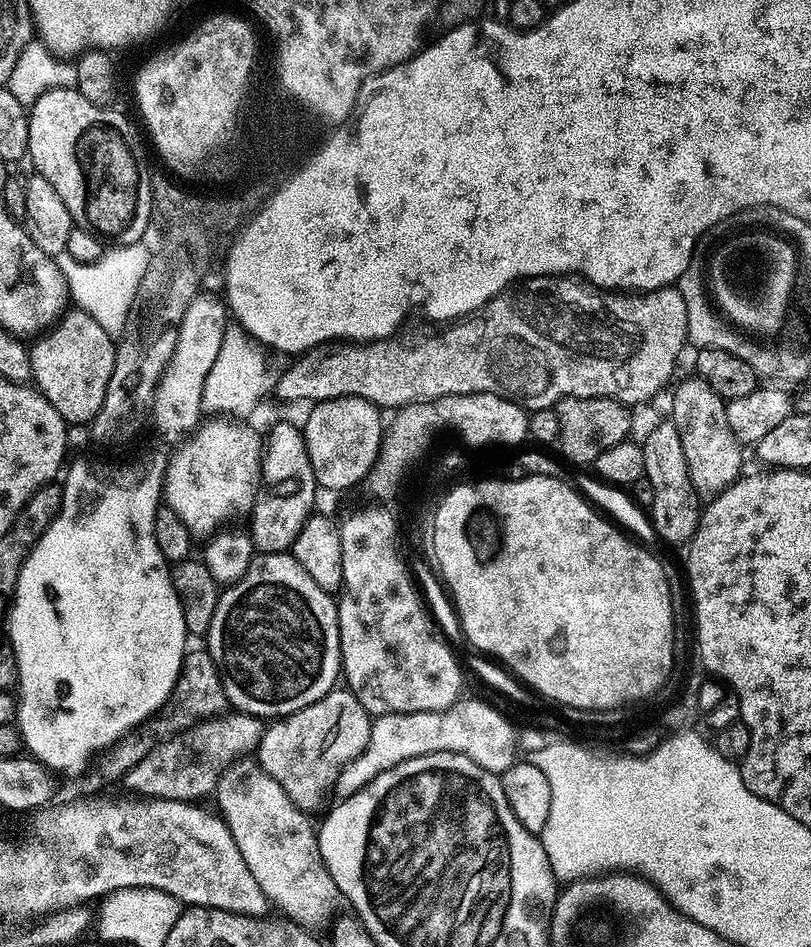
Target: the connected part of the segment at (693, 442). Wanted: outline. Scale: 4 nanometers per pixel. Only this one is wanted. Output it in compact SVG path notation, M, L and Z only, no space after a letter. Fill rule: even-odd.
M692 374L689 380L677 386L672 396L670 419L682 438L682 454L686 454L686 466L697 493L704 495L705 492L705 497L711 498L740 479L742 446L726 422L726 401L703 376Z

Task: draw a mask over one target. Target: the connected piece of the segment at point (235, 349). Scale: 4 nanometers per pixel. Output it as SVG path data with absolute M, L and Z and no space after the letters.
M228 326L223 330L217 357L201 386L202 405L212 414L227 414L232 418L248 418L267 392L275 389L277 377L272 376L272 364L268 361L269 349L259 340L252 339L243 328Z

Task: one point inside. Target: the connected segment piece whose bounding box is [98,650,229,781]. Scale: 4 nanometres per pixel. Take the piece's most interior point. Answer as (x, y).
(197, 695)

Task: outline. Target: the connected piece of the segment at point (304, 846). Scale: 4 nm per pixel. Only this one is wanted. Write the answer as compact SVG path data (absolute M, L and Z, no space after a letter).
M241 758L218 778L214 793L219 815L254 874L262 894L301 928L317 930L336 912L338 893L320 853L317 829L284 790L252 758Z

